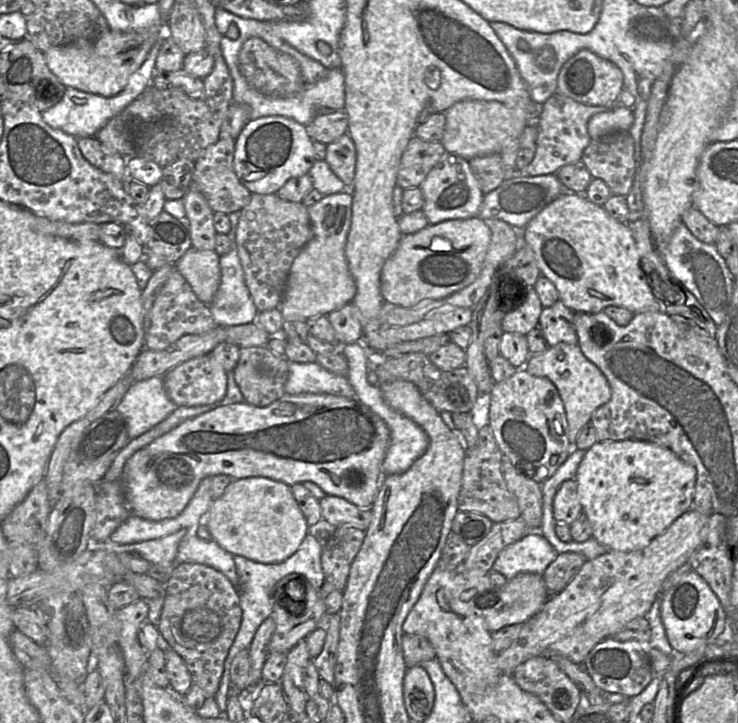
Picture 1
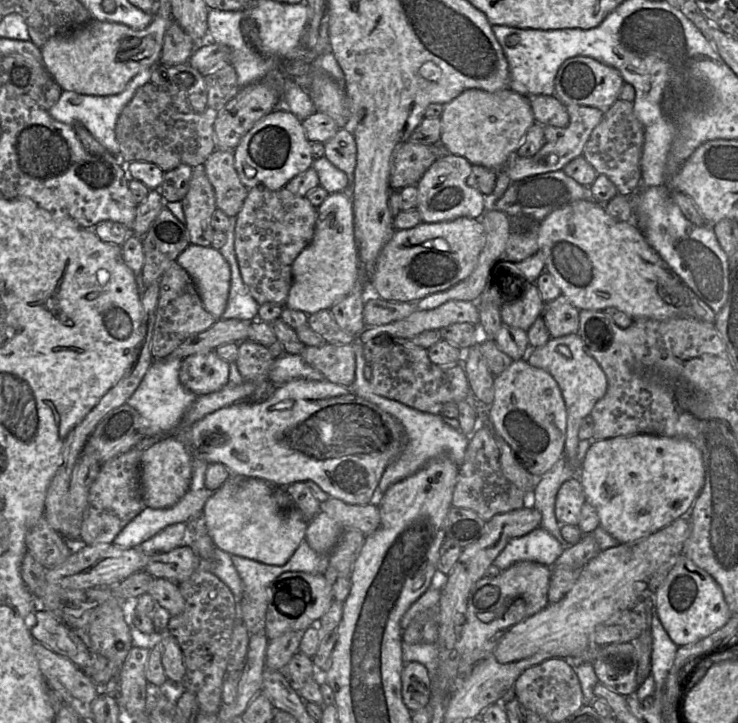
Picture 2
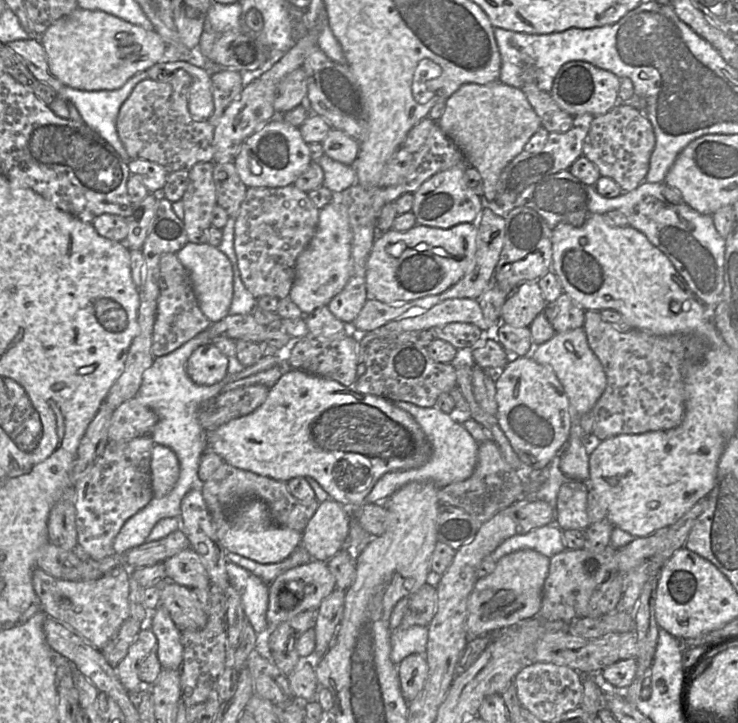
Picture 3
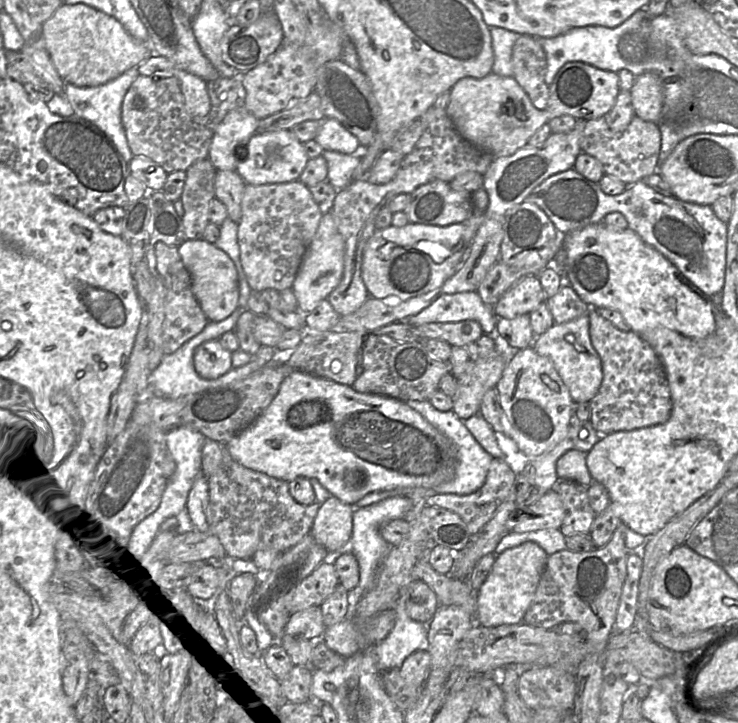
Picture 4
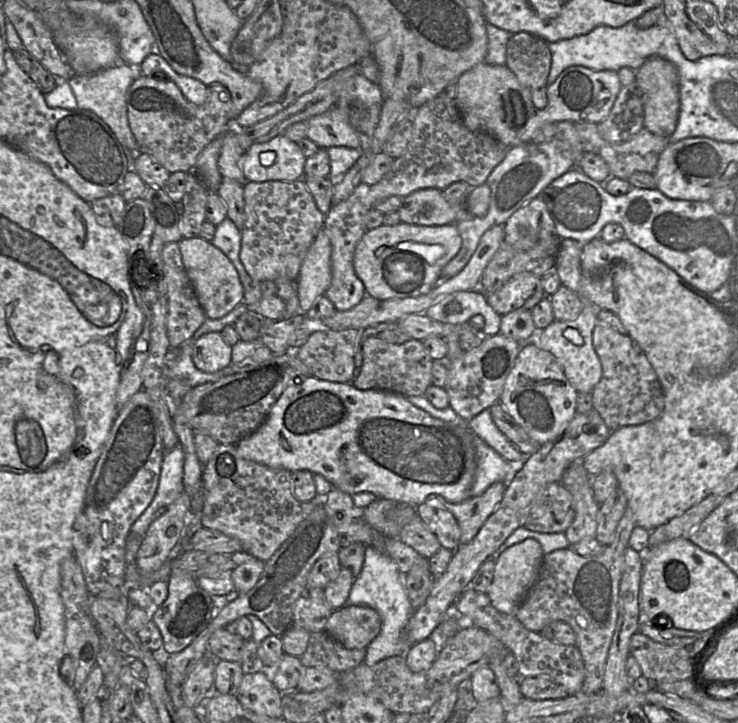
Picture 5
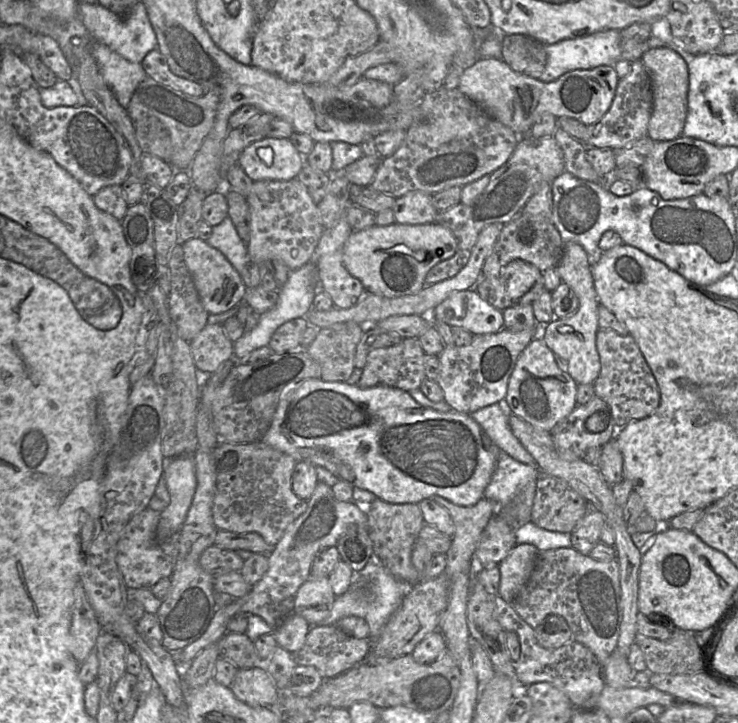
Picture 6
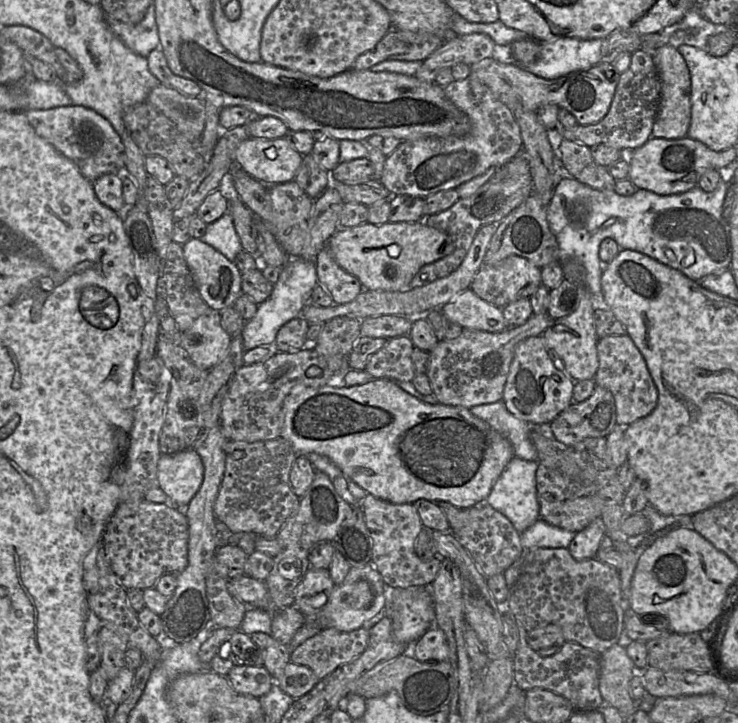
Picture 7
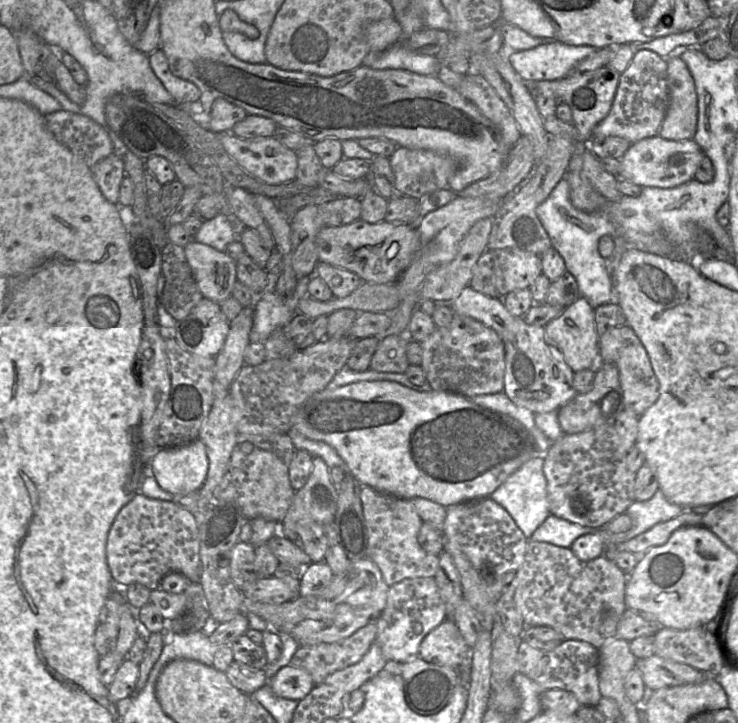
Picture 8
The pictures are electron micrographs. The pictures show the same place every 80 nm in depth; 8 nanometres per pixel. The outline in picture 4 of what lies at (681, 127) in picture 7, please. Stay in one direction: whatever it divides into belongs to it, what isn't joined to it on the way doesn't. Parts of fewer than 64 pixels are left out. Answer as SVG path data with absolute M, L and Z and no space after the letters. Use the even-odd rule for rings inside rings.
M647 72L635 77L630 91L635 115L645 121L658 123L663 106L663 87L659 76Z

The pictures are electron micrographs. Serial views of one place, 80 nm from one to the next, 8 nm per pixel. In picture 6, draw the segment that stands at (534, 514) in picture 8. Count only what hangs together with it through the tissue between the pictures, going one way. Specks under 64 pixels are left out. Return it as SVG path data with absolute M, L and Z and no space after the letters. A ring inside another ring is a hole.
M501 452L484 497L502 507L509 505L520 495L515 523L518 527L530 521L538 474L536 463L523 464Z

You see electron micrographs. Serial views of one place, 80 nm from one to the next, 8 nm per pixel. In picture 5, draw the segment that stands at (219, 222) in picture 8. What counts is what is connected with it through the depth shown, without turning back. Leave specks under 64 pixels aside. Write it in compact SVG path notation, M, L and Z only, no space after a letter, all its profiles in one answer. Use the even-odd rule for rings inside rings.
M226 217L216 226L211 244L228 257L237 270L242 285L248 285L251 277L248 275L240 260L241 239L241 231L228 217Z

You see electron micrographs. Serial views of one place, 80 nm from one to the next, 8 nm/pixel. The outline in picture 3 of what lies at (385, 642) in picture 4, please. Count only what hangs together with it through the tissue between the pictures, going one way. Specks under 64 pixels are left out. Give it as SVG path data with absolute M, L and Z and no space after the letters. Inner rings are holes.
M413 625L408 628L398 627L391 634L391 660L398 665L404 658L413 653L426 652L428 628Z

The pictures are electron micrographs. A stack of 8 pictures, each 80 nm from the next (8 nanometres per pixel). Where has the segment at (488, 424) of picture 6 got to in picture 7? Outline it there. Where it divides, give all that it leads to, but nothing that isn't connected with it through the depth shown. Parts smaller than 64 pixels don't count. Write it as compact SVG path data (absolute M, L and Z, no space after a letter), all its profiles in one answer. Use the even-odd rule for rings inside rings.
M503 400L473 406L470 411L507 437L514 457L538 462L537 450L530 439L532 426L510 413Z

